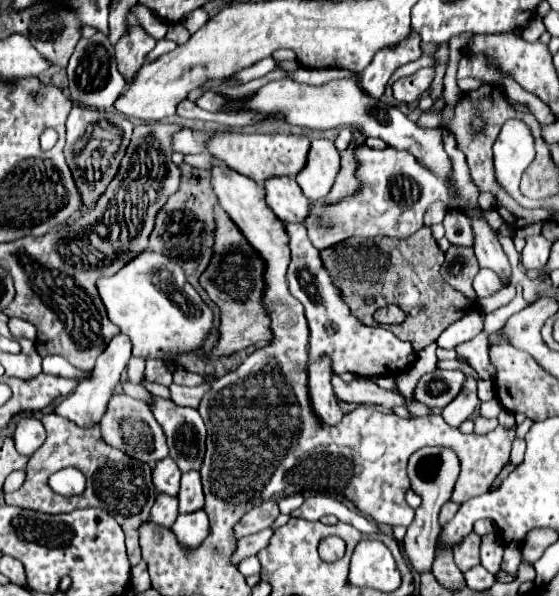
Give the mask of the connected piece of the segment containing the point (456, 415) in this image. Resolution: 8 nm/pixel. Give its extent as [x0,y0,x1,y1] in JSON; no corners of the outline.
[442,378,478,428]

